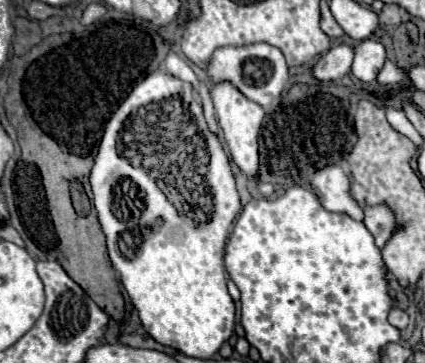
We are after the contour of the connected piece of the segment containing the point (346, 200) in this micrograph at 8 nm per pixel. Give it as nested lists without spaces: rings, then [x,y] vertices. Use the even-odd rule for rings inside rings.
[[[327,166],[327,170],[319,170],[311,182],[311,188],[325,210],[347,214],[353,220],[363,220],[363,210],[353,198],[349,176],[341,166]]]

